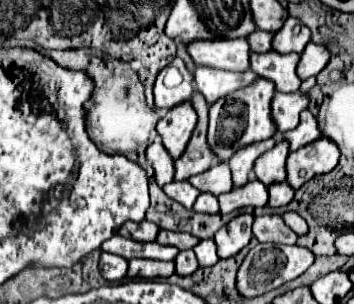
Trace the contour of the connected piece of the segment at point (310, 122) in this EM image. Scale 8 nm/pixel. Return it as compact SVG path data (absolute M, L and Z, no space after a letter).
M304 109L300 115L300 125L294 131L288 131L284 135L284 139L290 141L290 151L296 151L300 147L304 147L306 143L312 143L314 139L320 137L320 129L318 129L318 121L316 117Z

